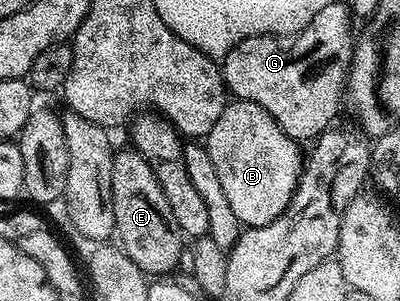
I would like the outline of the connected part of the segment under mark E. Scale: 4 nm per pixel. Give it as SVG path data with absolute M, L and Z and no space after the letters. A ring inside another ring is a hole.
M118 149L114 153L113 163L111 164L111 200L115 212L115 224L113 225L115 238L124 254L131 256L131 260L135 260L137 267L146 276L165 276L168 275L165 274L168 270L174 269L173 271L176 271L178 269L183 257L183 251L181 251L183 235L177 223L173 220L171 204L167 200L151 164L137 149L128 149Z

